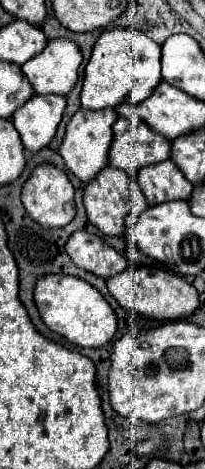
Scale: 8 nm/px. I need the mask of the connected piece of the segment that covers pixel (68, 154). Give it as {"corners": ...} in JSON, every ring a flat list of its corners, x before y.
{"corners":[[79,108,73,118,67,124,65,130,65,138,63,144,59,148,59,154,65,160,65,166,81,180,81,182,89,182,95,178,97,172,101,172,103,166,109,164,109,146,111,146,111,126,117,120,117,114,113,114,113,110,85,110]]}

